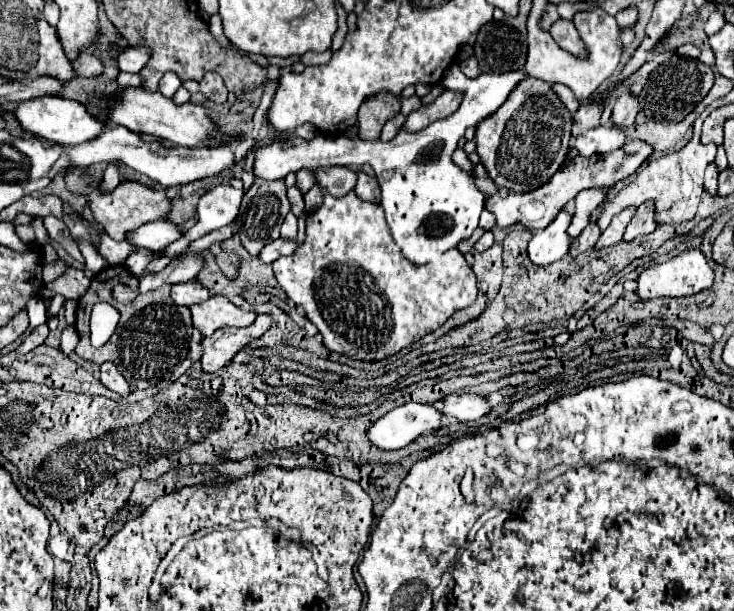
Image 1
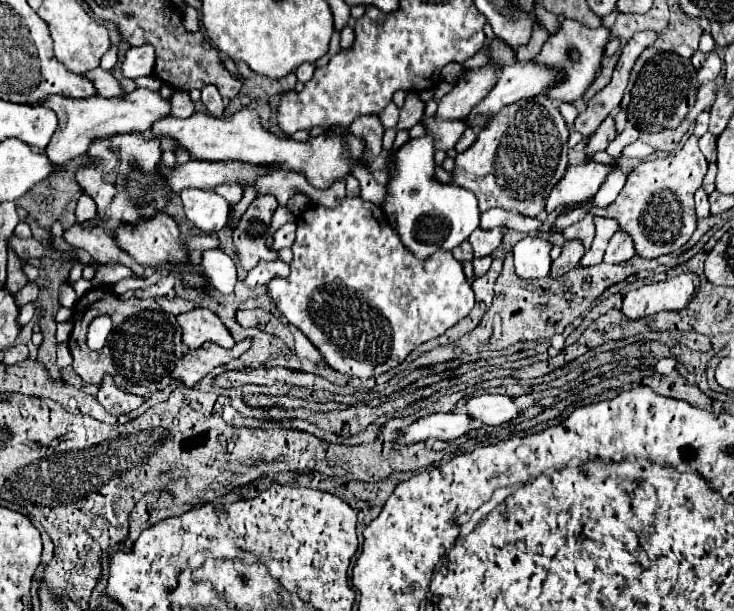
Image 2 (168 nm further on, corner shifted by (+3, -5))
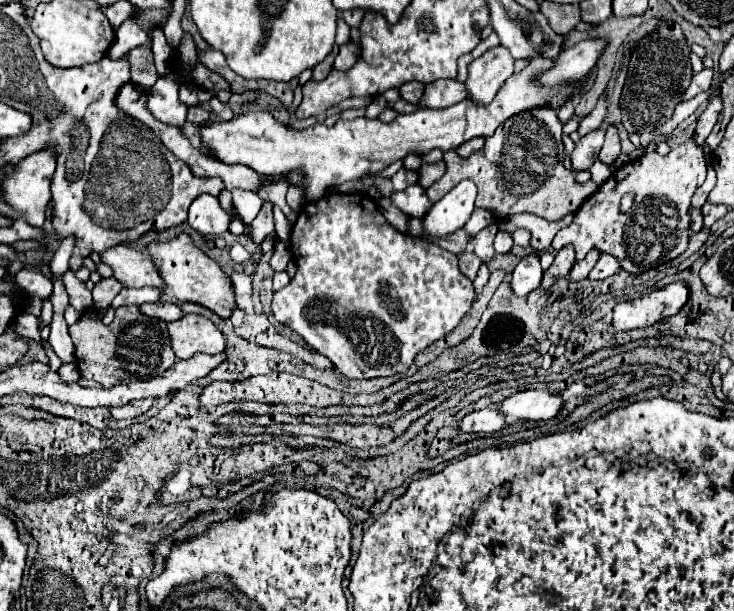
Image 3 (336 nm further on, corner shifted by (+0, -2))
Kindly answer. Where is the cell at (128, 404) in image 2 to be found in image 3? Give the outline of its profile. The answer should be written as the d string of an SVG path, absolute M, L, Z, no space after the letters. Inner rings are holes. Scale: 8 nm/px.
M147 398L147 400L137 400L137 402L129 402L125 406L119 406L119 408L111 408L111 416L115 420L125 420L125 418L137 418L141 414L145 414L149 408L151 408L153 400Z

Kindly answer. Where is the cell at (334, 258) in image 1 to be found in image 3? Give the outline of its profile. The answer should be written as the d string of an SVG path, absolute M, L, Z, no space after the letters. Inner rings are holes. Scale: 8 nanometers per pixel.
M357 192L357 194L329 194L329 196L323 196L321 200L317 202L307 202L303 206L303 210L299 212L299 218L297 222L293 224L293 230L291 230L291 254L293 254L293 260L297 264L297 274L295 278L283 288L279 290L277 294L273 294L273 316L277 322L289 326L293 332L297 332L309 348L313 348L315 352L327 356L333 366L347 378L355 378L355 380L361 380L361 378L379 378L379 376L395 376L395 374L401 374L405 372L415 356L425 350L429 344L433 344L435 340L443 338L447 332L451 332L459 322L461 318L469 312L473 300L475 300L475 290L473 290L473 284L467 276L463 276L457 268L457 256L435 246L435 244L427 244L425 240L421 238L413 238L413 236L403 236L401 232L397 232L385 218L383 214L379 212L375 200L371 200L365 192Z

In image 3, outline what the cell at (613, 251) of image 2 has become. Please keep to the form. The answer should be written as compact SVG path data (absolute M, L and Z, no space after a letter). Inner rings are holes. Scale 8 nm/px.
M601 254L595 268L589 272L589 280L605 280L609 276L613 276L615 272L619 270L619 262L613 258L613 256L607 256L607 254Z

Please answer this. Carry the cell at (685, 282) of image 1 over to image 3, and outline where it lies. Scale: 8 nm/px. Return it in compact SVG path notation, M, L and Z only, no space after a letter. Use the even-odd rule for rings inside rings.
M683 282L669 284L661 290L653 290L631 302L621 302L613 308L613 330L637 330L647 328L667 316L675 316L687 302L689 290Z

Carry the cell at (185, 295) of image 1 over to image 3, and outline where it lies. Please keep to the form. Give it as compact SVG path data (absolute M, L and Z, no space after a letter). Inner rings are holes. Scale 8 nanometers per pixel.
M165 302L143 304L143 306L139 306L139 312L143 312L149 318L159 318L159 320L165 320L165 322L171 322L171 320L177 320L177 318L183 316L183 312L181 312L179 306L165 304Z

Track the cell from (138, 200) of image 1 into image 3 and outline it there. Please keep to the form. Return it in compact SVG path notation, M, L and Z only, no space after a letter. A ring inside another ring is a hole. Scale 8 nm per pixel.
M181 234L179 238L173 238L163 244L151 244L147 250L165 280L167 292L171 292L179 302L201 304L215 312L219 318L229 318L233 314L237 304L231 278L219 268L215 260L203 254L187 234Z

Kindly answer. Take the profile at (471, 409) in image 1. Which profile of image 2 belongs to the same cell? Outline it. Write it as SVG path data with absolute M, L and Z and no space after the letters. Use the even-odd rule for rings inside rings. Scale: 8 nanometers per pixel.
M478 395L468 399L466 411L472 419L486 425L500 425L518 415L518 407L504 395Z

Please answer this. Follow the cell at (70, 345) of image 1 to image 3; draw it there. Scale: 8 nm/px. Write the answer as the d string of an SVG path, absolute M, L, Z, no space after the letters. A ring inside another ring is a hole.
M71 362L71 364L63 364L61 370L59 370L59 376L61 376L65 382L77 382L77 380L81 378L81 374L77 372L75 362Z

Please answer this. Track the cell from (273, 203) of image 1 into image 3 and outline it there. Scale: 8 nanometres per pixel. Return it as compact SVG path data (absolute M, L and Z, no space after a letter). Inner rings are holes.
M265 202L263 208L259 210L257 218L251 222L251 228L253 228L251 240L255 244L261 244L267 236L273 236L275 242L279 242L279 238L275 236L275 224L273 224L273 212L271 212L271 208L273 208L273 204Z

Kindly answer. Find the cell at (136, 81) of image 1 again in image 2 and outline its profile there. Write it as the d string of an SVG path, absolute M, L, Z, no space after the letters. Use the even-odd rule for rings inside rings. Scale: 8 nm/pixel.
M154 75L143 76L135 79L137 88L149 88L150 90L157 91L162 85L160 79L155 79Z

